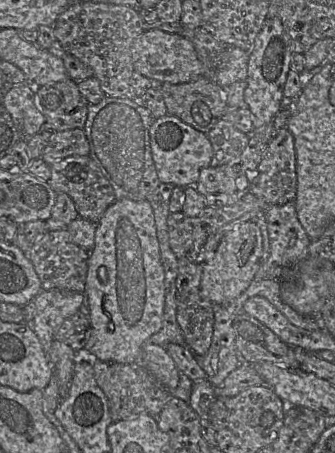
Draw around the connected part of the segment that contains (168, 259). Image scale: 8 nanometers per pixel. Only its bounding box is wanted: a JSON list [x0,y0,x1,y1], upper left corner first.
[83,96,185,346]

